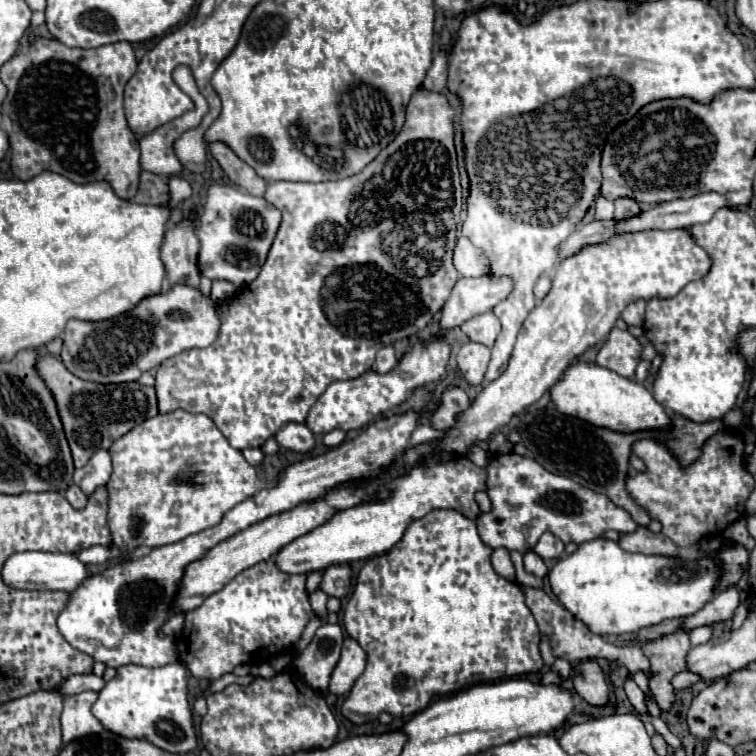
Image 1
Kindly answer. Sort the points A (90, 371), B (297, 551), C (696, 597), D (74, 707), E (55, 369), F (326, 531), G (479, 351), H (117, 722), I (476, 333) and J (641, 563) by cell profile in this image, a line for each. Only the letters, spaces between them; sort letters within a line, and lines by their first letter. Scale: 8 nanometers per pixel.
A
B F
C J
D
E
G
H
I

